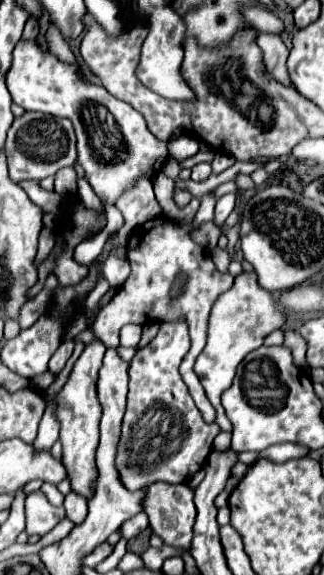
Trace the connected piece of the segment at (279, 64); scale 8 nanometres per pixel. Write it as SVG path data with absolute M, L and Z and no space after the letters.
M261 33L259 39L257 39L257 45L263 51L263 63L265 63L267 73L273 79L277 79L277 83L295 89L295 85L291 83L291 77L287 75L287 55L289 55L289 49L283 43L283 39L277 37L277 35Z

